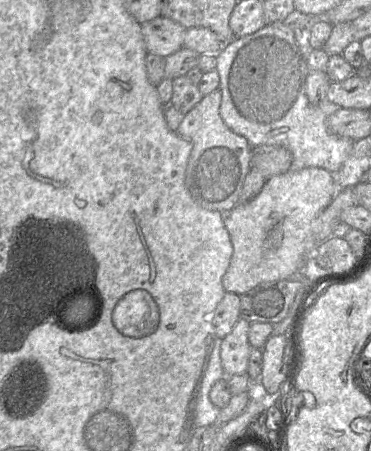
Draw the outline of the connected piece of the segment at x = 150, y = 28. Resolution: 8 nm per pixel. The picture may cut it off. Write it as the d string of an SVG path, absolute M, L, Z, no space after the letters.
M158 16L142 23L141 32L147 52L166 58L183 47L186 28L170 18Z

